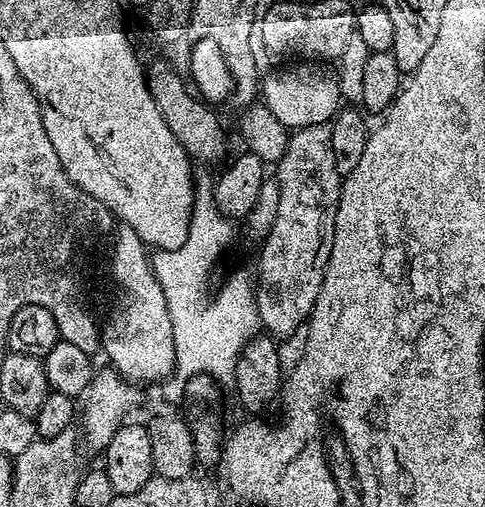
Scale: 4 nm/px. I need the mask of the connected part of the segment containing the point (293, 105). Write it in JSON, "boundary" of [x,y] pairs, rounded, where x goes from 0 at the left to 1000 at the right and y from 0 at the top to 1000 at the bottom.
{"boundary":[[[656,124],[592,128],[598,128],[592,136],[565,136],[551,152],[546,146],[538,154],[536,191],[553,219],[561,219],[561,227],[569,227],[594,258],[687,241],[689,229],[709,207],[695,142]]]}

